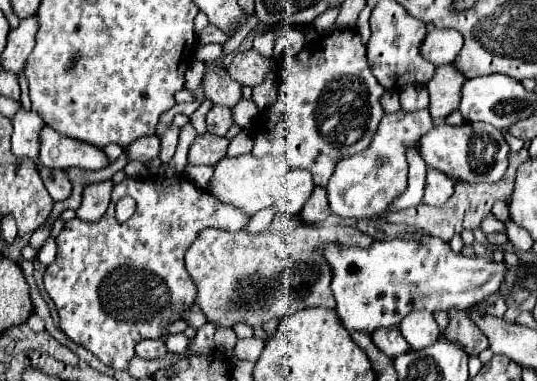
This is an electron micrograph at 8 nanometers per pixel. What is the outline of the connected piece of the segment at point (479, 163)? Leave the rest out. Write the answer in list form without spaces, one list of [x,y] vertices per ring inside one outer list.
[[[462,123],[458,127],[438,125],[420,141],[420,157],[428,167],[466,183],[496,183],[508,169],[508,143],[504,135],[488,123]]]

